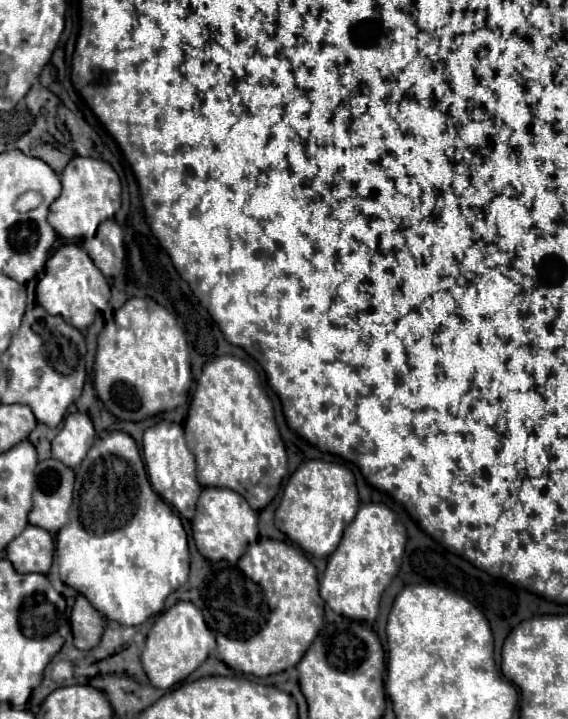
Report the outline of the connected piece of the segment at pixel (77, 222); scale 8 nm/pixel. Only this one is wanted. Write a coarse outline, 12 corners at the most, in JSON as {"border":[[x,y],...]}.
{"border":[[74,156],[48,222],[64,239],[88,239],[120,208],[120,178]]}

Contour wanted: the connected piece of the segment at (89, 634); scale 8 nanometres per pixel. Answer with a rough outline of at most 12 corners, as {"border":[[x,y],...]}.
{"border":[[84,596],[70,614],[74,646],[92,650],[104,632],[104,620]]}

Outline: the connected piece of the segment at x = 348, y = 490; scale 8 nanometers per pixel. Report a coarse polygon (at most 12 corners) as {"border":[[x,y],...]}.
{"border":[[306,460],[276,526],[326,558],[360,498],[350,468]]}

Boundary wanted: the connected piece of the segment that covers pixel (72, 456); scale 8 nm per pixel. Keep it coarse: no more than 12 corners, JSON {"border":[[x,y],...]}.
{"border":[[70,414],[52,440],[52,458],[76,468],[94,442],[88,414]]}

